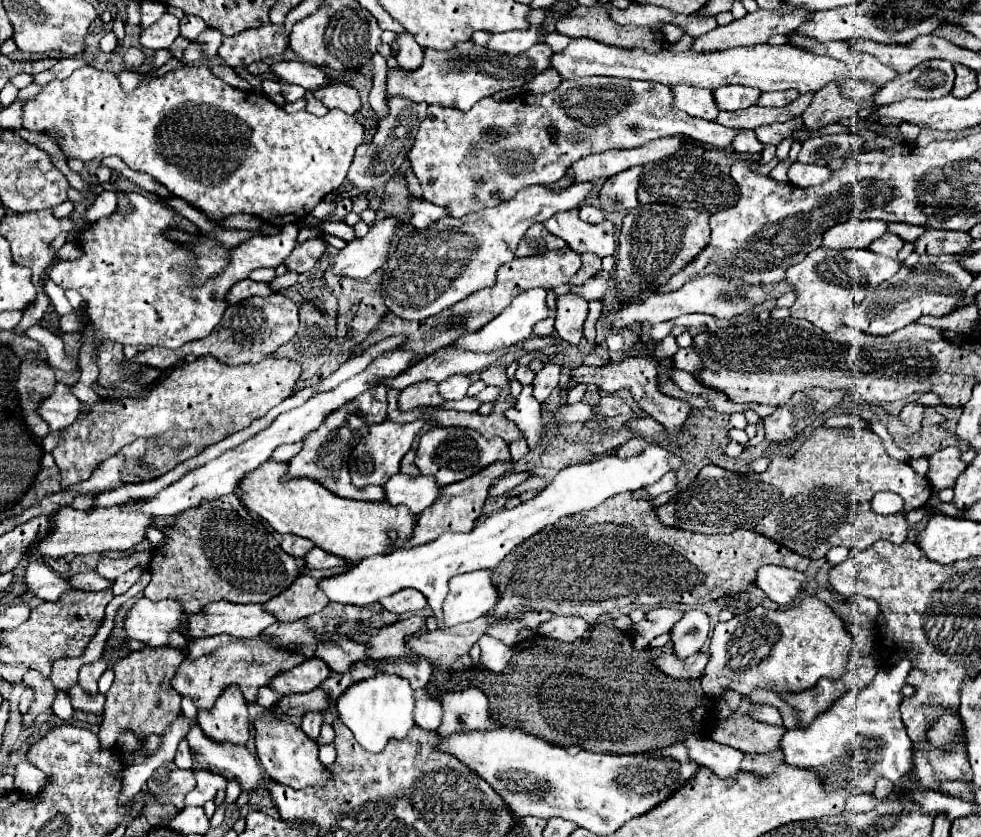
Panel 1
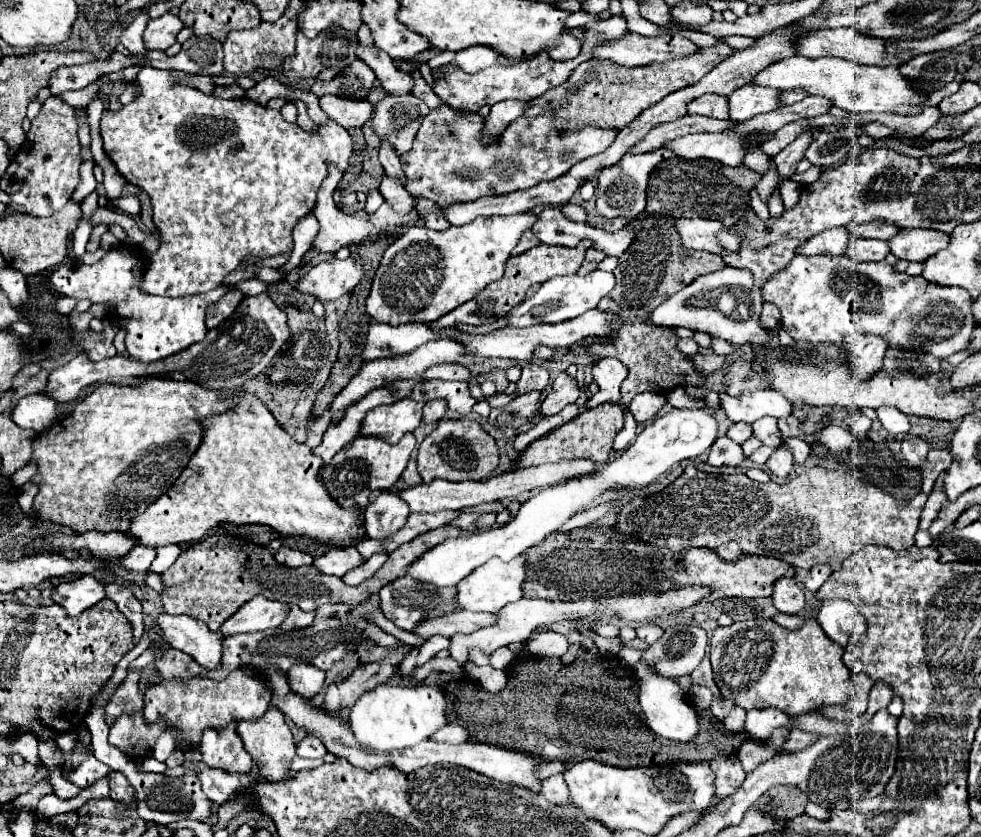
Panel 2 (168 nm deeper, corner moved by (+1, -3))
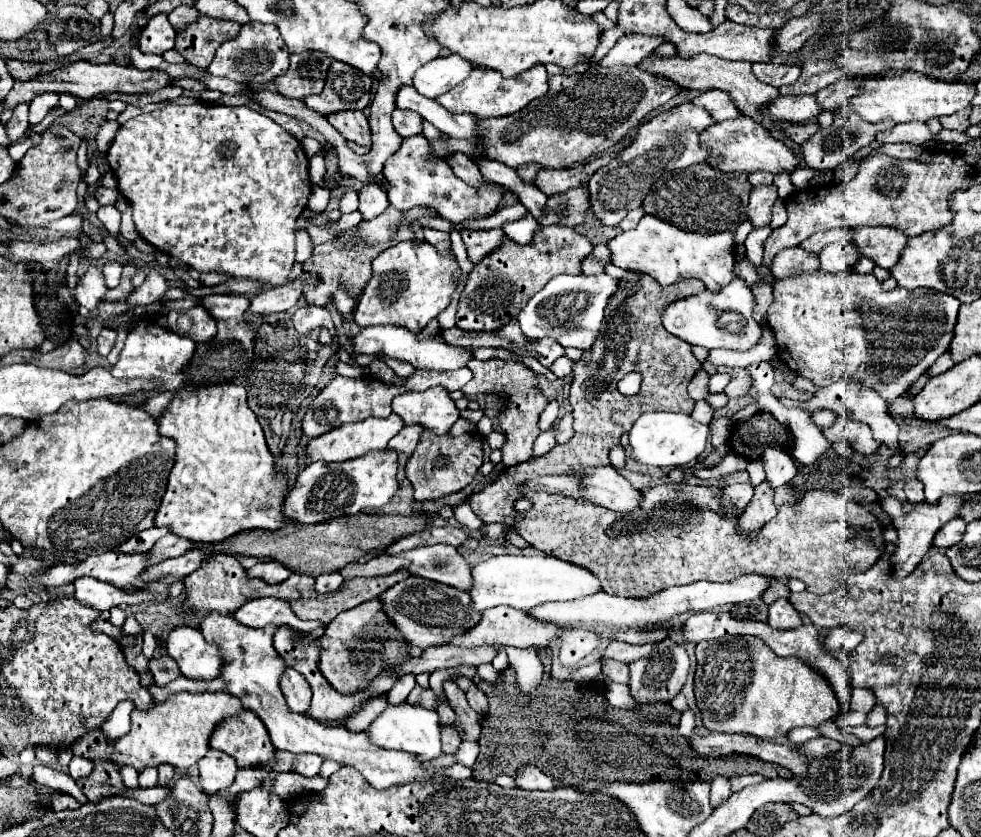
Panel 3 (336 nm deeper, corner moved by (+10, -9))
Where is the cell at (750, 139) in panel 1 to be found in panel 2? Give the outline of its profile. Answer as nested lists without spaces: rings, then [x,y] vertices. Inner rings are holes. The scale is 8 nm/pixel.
[[[751,150],[747,156],[745,156],[745,166],[749,166],[751,170],[759,172],[759,174],[765,174],[771,164],[769,164],[769,156],[761,150]]]

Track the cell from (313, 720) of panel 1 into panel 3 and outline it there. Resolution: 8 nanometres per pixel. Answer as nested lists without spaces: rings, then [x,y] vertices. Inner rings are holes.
[[[294,754],[292,768],[304,776],[316,776],[320,772],[322,758],[314,754]]]

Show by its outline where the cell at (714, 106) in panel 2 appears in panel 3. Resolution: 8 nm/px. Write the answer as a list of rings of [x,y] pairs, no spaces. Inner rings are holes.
[[[702,92],[698,98],[694,98],[696,106],[702,106],[710,112],[710,116],[714,118],[714,122],[722,122],[734,116],[740,116],[738,108],[734,106],[734,102],[730,100],[730,96],[726,96],[726,92]]]

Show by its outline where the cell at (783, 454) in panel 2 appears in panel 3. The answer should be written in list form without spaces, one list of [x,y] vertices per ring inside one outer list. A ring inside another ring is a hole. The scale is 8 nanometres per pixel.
[[[762,482],[760,486],[756,486],[754,498],[748,502],[744,514],[740,516],[738,526],[744,532],[754,532],[758,528],[762,528],[762,524],[766,524],[768,520],[774,518],[776,514],[776,506],[774,506],[774,490],[770,486],[770,482]]]

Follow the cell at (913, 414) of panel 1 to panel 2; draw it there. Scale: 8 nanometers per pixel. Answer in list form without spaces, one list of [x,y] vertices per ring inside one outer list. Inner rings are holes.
[[[907,436],[905,442],[901,442],[901,452],[903,452],[905,464],[907,464],[911,470],[923,470],[925,458],[927,458],[927,452],[929,452],[929,446],[927,446],[927,442],[923,442],[921,438]]]

